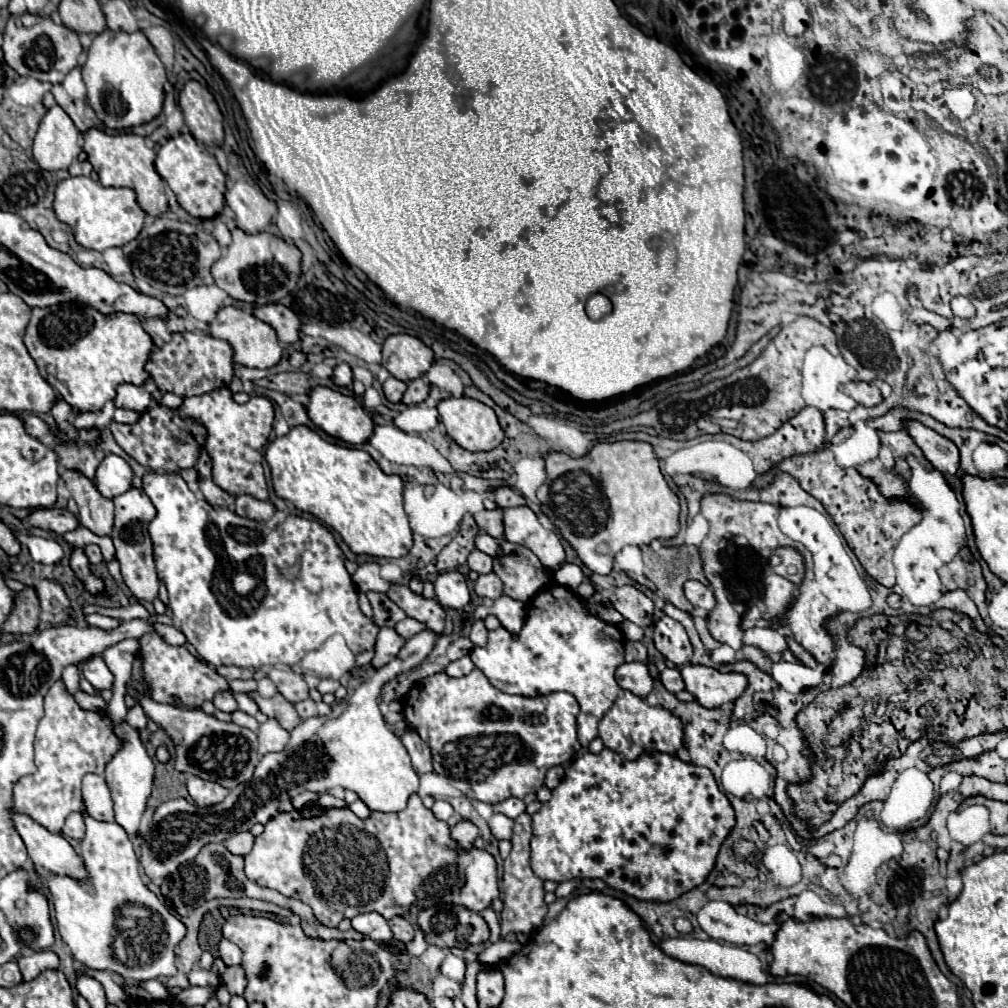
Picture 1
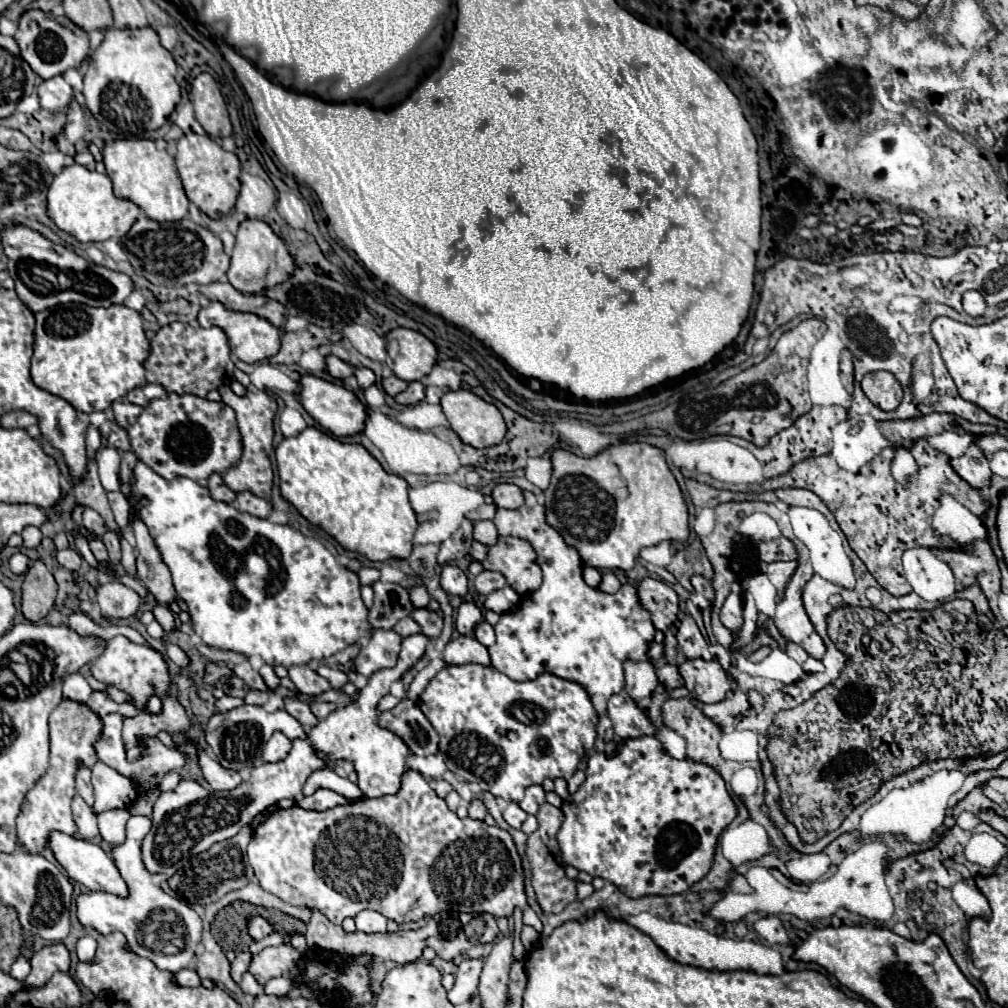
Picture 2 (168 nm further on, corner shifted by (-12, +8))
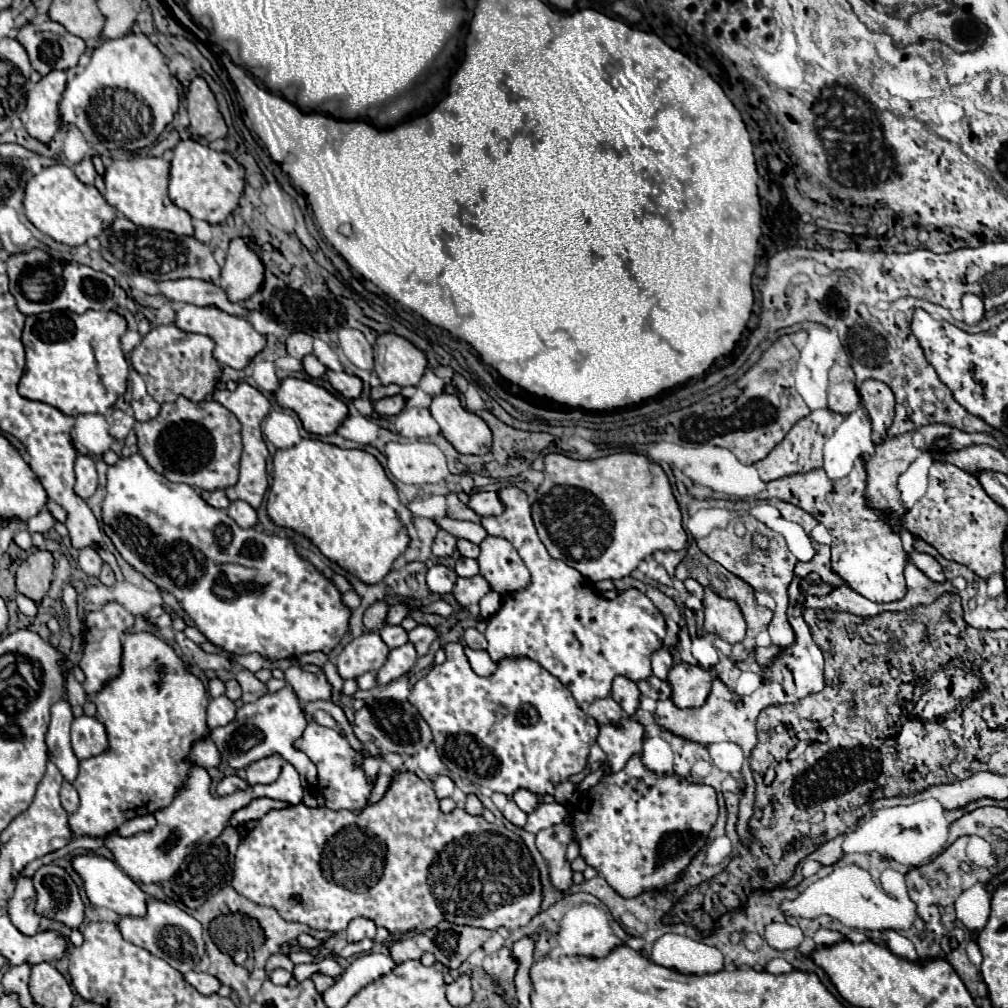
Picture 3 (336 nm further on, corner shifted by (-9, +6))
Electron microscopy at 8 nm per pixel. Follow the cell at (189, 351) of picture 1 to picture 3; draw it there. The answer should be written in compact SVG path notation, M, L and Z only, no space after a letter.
M163 325L151 329L133 349L131 367L143 377L147 393L157 403L175 401L181 395L189 401L203 401L205 395L213 393L215 383L221 377L221 365L213 357L213 347L215 343L211 343L207 335L179 331L175 325Z

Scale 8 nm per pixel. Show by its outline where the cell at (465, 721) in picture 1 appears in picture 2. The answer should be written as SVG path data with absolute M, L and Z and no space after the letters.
M478 663L462 667L446 665L434 675L416 703L440 735L440 753L446 757L446 767L460 781L478 783L482 791L490 791L494 797L502 797L506 801L518 803L524 797L526 787L540 785L546 777L570 779L578 769L580 759L596 741L598 713L594 711L586 689L550 673L544 673L534 681L518 683L494 667Z

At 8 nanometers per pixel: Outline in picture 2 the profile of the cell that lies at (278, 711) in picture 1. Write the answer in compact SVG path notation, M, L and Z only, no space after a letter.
M286 697L284 699L284 711L290 713L294 719L298 719L300 725L304 725L304 727L314 727L318 723L318 719L310 713L310 705L296 699L296 697Z

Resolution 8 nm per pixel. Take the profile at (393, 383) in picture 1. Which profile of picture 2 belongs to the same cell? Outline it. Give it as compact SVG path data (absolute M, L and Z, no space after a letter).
M388 377L388 379L384 379L382 381L382 385L384 385L384 391L388 393L388 395L392 395L392 397L396 397L398 393L402 393L406 387L408 387L408 383L406 381L402 381L402 379L398 379L398 377Z

